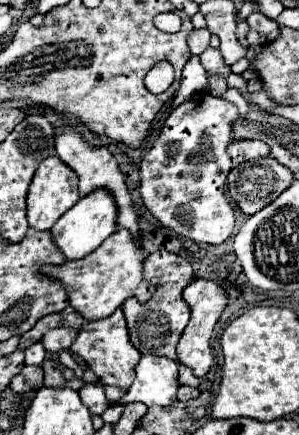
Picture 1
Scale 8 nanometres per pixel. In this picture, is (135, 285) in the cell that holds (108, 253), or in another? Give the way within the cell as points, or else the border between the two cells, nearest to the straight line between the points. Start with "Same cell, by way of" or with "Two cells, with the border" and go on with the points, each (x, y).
Same cell, by way of (127, 258)

